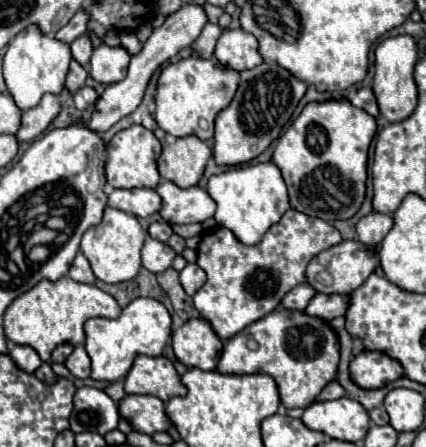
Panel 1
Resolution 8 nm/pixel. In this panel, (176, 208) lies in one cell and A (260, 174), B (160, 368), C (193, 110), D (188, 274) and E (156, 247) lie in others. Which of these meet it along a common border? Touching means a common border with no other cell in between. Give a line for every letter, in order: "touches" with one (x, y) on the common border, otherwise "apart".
A: touches (212, 199)
B: apart
C: apart
D: apart
E: apart

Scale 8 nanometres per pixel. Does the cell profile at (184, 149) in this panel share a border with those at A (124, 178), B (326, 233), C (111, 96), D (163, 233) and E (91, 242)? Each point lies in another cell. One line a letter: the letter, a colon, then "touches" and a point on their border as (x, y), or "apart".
A: touches (156, 162)
B: apart
C: apart
D: apart
E: apart

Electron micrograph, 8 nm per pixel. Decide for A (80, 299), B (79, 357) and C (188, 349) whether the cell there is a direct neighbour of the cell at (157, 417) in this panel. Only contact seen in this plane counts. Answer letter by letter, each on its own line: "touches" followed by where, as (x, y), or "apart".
A: apart
B: apart
C: apart

